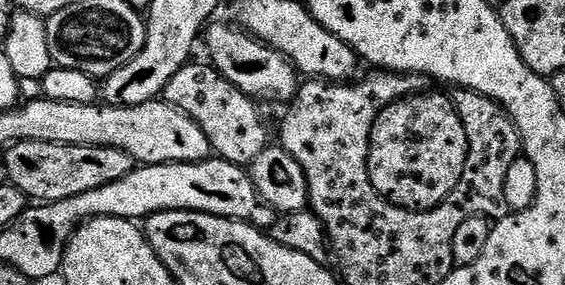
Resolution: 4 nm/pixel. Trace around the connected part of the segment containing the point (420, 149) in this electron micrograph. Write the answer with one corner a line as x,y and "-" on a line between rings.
417,93
384,107
369,138
368,176
380,196
404,211
429,211
455,189
466,167
469,142
452,100
439,93

